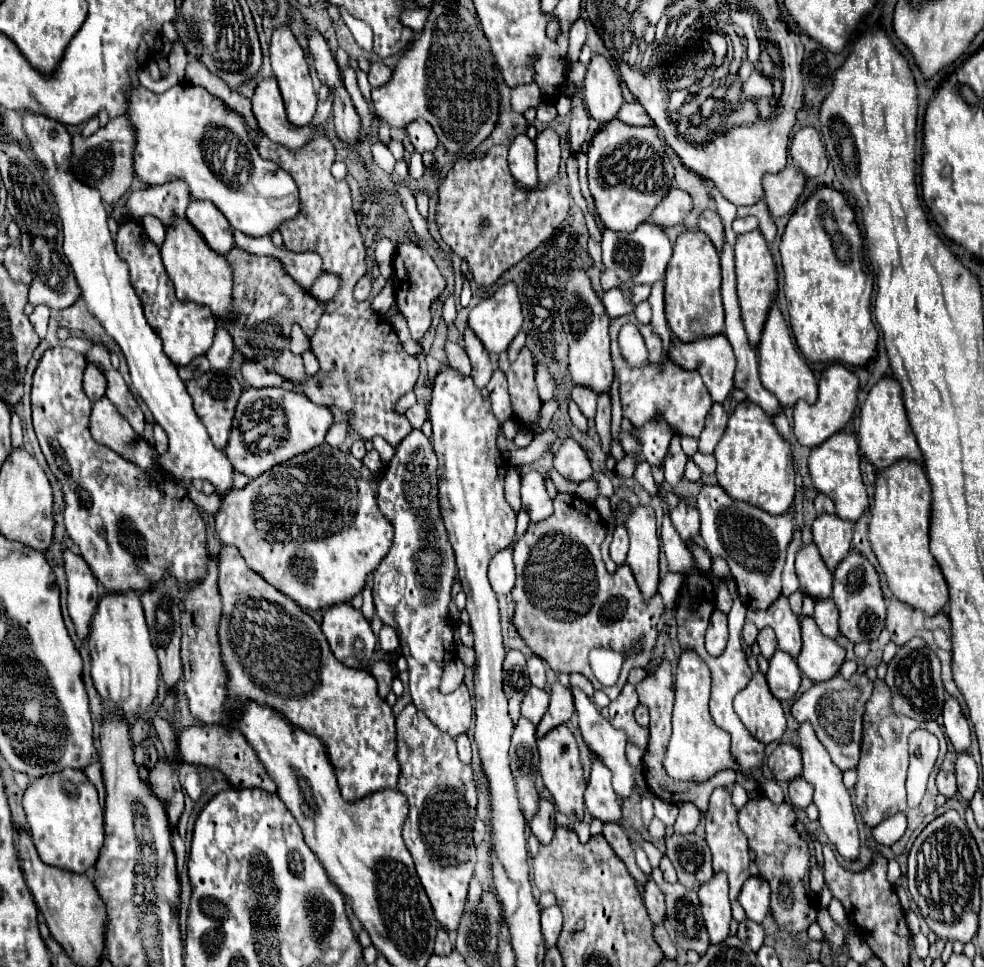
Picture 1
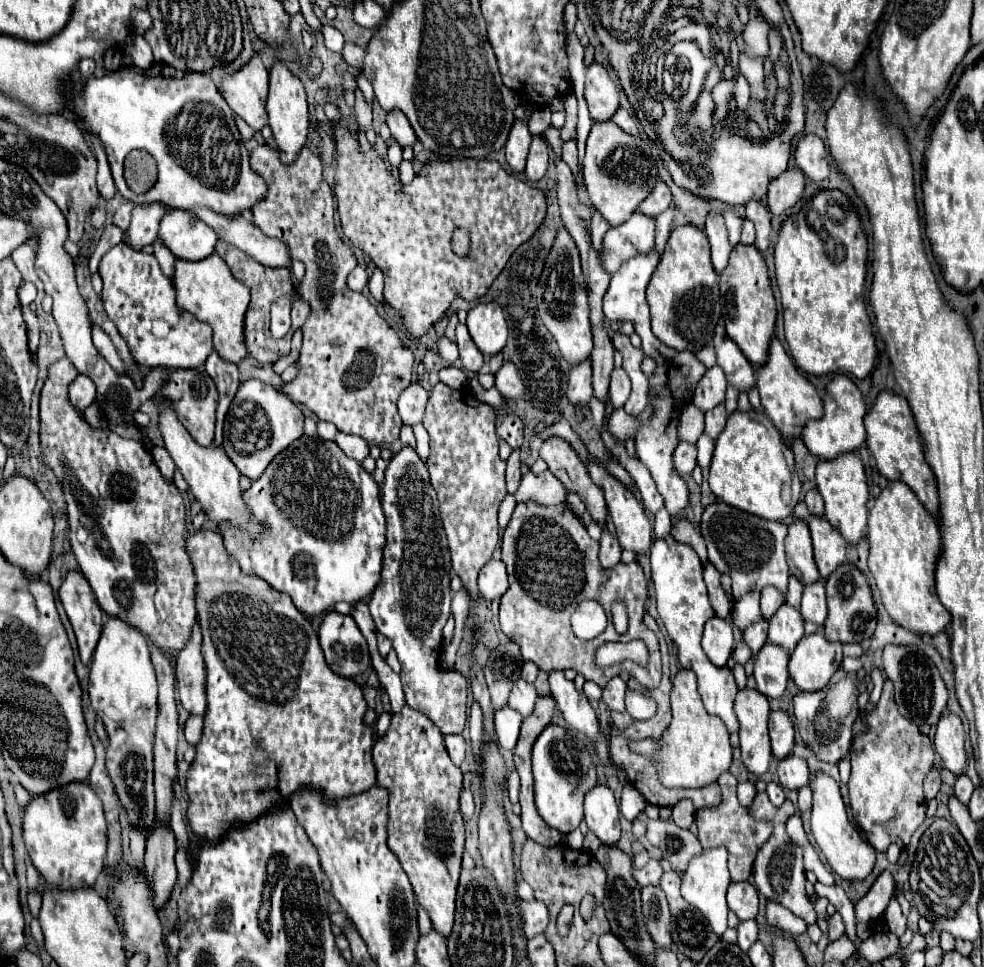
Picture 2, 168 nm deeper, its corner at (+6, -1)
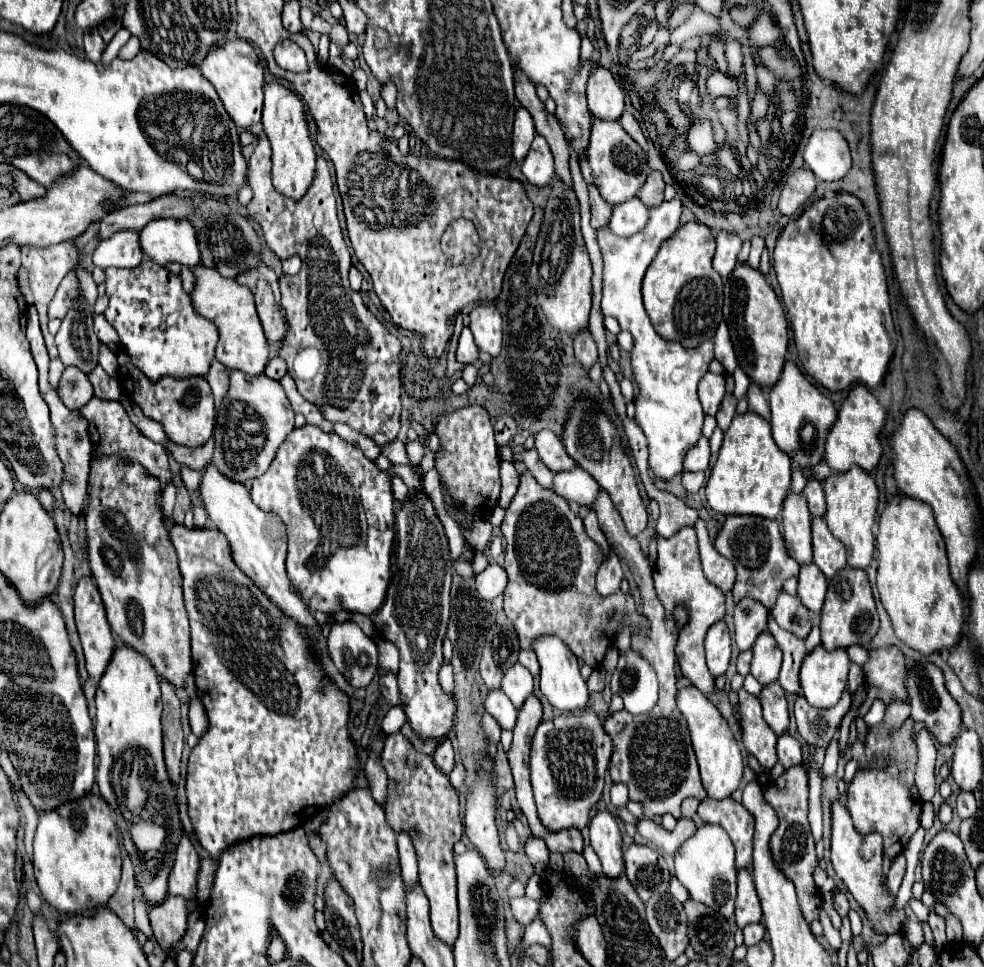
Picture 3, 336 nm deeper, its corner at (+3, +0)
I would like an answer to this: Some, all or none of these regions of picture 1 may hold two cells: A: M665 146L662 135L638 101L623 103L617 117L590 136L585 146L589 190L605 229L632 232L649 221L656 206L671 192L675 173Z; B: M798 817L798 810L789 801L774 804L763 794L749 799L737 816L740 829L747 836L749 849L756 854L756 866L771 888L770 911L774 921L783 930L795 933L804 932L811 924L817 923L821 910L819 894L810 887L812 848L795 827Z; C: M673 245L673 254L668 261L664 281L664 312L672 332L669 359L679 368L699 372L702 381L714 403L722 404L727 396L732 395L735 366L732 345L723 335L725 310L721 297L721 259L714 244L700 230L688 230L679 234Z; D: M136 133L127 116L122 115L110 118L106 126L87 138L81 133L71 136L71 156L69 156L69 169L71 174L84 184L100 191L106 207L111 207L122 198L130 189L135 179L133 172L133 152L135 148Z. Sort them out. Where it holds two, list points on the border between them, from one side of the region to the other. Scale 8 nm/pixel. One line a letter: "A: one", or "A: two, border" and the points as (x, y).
A: two, border (616, 117), (630, 125), (653, 126)
B: one
C: two, border (722, 333), (693, 341), (682, 341), (672, 335)
D: one

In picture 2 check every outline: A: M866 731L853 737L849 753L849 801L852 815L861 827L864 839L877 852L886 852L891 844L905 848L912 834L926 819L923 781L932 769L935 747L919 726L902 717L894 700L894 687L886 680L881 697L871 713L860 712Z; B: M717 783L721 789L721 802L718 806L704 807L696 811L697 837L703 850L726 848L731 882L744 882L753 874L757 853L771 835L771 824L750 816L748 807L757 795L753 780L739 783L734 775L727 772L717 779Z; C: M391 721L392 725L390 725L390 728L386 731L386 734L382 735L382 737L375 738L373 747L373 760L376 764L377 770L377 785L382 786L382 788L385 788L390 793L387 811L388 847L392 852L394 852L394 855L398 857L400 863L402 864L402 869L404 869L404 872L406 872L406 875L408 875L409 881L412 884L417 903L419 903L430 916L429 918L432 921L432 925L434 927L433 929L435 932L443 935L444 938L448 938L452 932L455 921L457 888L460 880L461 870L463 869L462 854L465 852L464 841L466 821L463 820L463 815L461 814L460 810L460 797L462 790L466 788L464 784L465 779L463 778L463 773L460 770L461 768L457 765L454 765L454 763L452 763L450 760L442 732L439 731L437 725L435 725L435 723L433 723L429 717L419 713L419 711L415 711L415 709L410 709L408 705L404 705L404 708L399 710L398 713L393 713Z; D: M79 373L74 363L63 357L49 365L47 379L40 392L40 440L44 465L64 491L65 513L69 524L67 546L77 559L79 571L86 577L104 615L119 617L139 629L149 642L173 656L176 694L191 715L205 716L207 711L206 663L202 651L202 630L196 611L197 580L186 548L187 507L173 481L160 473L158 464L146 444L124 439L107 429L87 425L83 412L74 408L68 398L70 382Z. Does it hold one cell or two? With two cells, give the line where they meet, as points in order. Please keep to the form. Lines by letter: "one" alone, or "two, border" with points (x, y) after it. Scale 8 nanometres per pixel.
A: one
B: two, border (737, 782), (737, 800), (747, 808)
C: one
D: two, border (197, 618), (193, 623), (191, 633), (185, 644), (172, 655)

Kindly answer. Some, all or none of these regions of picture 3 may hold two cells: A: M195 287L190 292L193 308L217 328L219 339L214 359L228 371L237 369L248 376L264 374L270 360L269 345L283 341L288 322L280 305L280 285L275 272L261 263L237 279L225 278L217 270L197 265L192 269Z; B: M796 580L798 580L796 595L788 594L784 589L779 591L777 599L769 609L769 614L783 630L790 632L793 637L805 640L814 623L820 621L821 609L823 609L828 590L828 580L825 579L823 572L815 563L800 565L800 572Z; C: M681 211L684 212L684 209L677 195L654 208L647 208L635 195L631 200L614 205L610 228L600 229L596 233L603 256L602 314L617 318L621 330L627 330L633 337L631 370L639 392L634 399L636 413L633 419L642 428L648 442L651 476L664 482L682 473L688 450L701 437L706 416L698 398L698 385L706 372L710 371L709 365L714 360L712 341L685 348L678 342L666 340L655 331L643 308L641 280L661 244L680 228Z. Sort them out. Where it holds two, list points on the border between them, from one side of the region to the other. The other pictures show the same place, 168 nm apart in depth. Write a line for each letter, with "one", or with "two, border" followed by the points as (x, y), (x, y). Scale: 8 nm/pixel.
A: two, border (235, 280), (244, 285), (252, 294), (253, 303), (263, 328), (264, 336), (269, 344)
B: two, border (795, 595), (811, 612), (814, 622)
C: two, border (648, 208), (644, 225), (631, 235), (616, 235), (610, 228)

